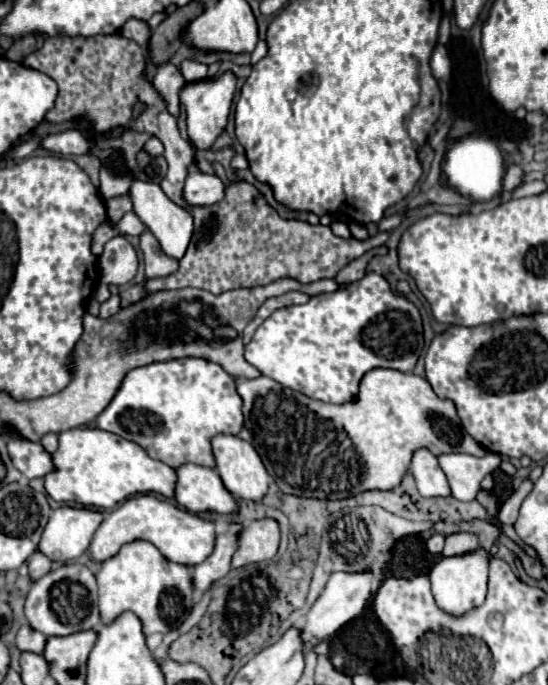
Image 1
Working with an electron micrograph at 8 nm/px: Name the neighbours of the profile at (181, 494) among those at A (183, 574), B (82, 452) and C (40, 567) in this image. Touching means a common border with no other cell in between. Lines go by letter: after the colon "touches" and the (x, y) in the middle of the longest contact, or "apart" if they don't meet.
A: apart
B: touches (174, 484)
C: apart

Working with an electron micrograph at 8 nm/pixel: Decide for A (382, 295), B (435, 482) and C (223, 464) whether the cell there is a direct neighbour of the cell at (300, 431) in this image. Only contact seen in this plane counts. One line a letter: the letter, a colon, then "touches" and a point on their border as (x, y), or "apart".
A: touches (333, 402)
B: touches (419, 448)
C: touches (261, 461)

